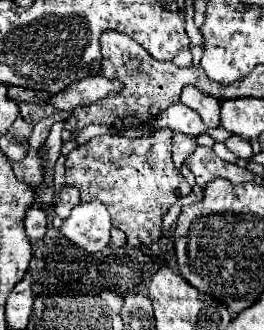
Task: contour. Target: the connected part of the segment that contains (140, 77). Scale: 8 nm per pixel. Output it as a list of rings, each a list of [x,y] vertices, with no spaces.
[[[113,30],[103,32],[101,54],[103,54],[103,62],[97,74],[109,80],[119,80],[123,84],[123,90],[113,92],[95,104],[75,108],[65,122],[67,130],[81,130],[83,126],[89,126],[89,124],[99,124],[99,126],[107,126],[115,130],[127,130],[127,128],[139,128],[143,124],[151,124],[163,110],[179,102],[181,90],[185,88],[185,84],[193,84],[195,88],[211,96],[219,94],[219,84],[209,80],[201,66],[177,68],[173,62],[159,62],[151,58],[143,50],[141,44],[137,44],[125,34],[119,34]]]

